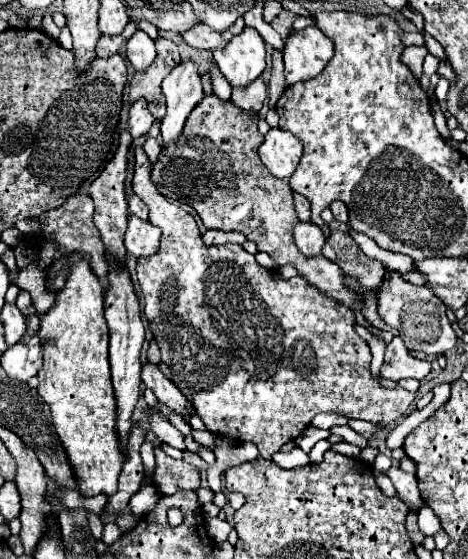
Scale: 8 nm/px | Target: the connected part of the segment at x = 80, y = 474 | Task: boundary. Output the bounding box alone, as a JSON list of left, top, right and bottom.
[37,255,127,495]

